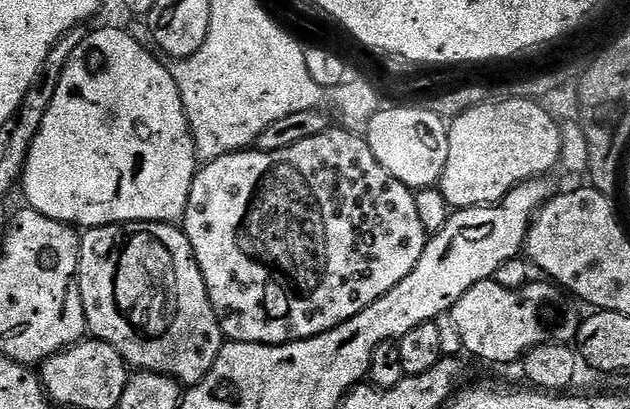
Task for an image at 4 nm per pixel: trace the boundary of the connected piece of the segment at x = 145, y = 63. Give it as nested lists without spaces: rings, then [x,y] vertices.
[[[122,28],[91,31],[84,38],[84,42],[80,42],[76,50],[72,50],[72,58],[68,58],[68,66],[64,66],[64,74],[60,74],[60,86],[56,86],[52,106],[48,106],[48,114],[44,114],[44,122],[40,122],[40,134],[36,134],[28,150],[28,158],[22,171],[20,190],[22,188],[23,194],[26,195],[25,203],[29,207],[48,218],[77,226],[82,230],[109,224],[174,224],[185,217],[188,194],[192,190],[194,173],[198,171],[200,161],[198,152],[194,148],[188,118],[184,114],[184,102],[180,102],[180,90],[176,90],[173,71],[167,65],[165,68],[161,64],[163,61],[153,51],[151,52],[136,37],[129,36]]]

